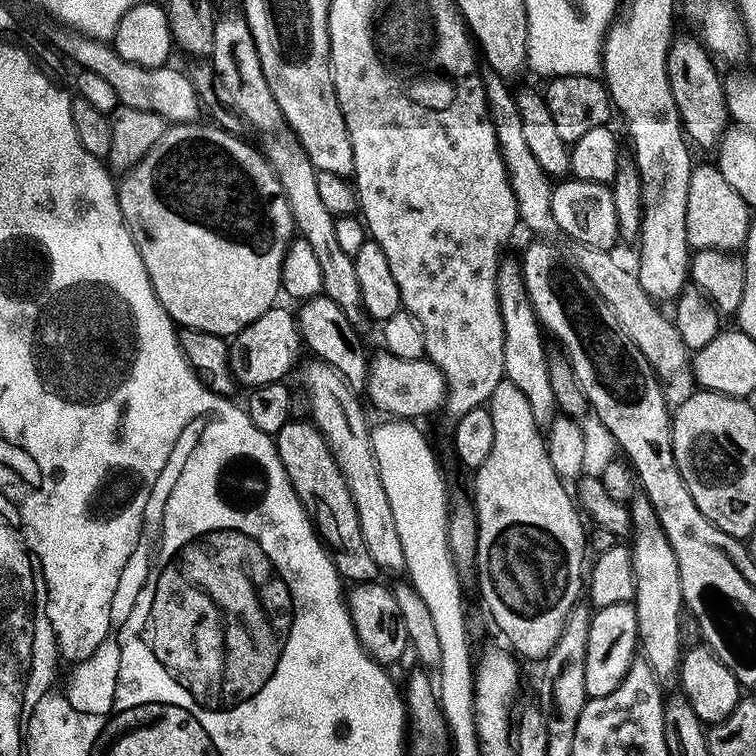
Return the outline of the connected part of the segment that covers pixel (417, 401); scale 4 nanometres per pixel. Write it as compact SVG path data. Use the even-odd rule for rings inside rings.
M387 350L371 353L368 360L368 379L366 395L367 403L377 408L380 412L388 412L392 418L417 418L428 416L445 407L448 388L444 384L444 375L427 358L411 360L398 358Z

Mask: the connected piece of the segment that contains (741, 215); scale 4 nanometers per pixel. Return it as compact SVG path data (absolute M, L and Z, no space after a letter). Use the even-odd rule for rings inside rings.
M697 163L692 170L690 190L686 198L686 230L693 249L715 248L718 252L736 252L743 249L748 233L750 209L747 202L722 178L715 163Z

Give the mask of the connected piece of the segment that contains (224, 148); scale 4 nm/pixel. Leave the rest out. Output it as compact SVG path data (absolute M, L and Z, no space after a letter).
M174 124L165 127L164 133L154 146L143 158L127 169L124 176L119 177L116 190L116 205L120 208L120 213L124 219L124 225L128 228L130 238L142 258L142 266L146 266L146 274L150 278L150 286L158 298L158 302L168 312L168 317L172 323L180 328L193 328L194 330L206 330L210 334L218 334L225 338L231 338L236 333L250 326L266 310L270 310L277 303L276 295L281 295L280 287L280 267L284 261L284 255L288 245L294 239L296 227L294 218L290 214L290 206L286 202L286 194L278 182L272 167L265 162L264 155L255 147L252 148L244 140L239 140L236 136L231 136L224 128L215 128L212 124Z

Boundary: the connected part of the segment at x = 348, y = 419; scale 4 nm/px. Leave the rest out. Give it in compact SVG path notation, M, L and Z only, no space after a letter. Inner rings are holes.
M313 359L313 364L309 366L308 368L308 381L305 382L304 387L302 387L302 392L304 396L307 397L307 407L310 409L310 420L311 423L315 424L316 428L320 433L324 435L324 440L328 445L332 448L332 456L334 459L338 462L338 466L340 467L340 473L344 475L346 478L346 486L350 490L350 498L354 498L354 510L358 510L358 526L362 526L362 538L363 541L366 542L366 548L370 551L370 556L372 560L374 560L376 566L381 570L390 570L392 572L398 572L400 573L405 569L405 555L402 554L402 544L398 540L398 530L397 526L394 524L394 514L391 513L391 507L390 502L387 501L387 495L386 490L383 489L381 476L378 474L378 468L377 468L377 462L373 457L373 448L372 448L372 442L371 442L371 431L370 431L370 423L368 424L368 420L366 417L364 417L364 408L365 405L361 402L362 405L360 405L360 402L357 398L357 393L353 391L353 388L349 386L346 380L343 379L333 369L330 365L325 364L320 359Z

